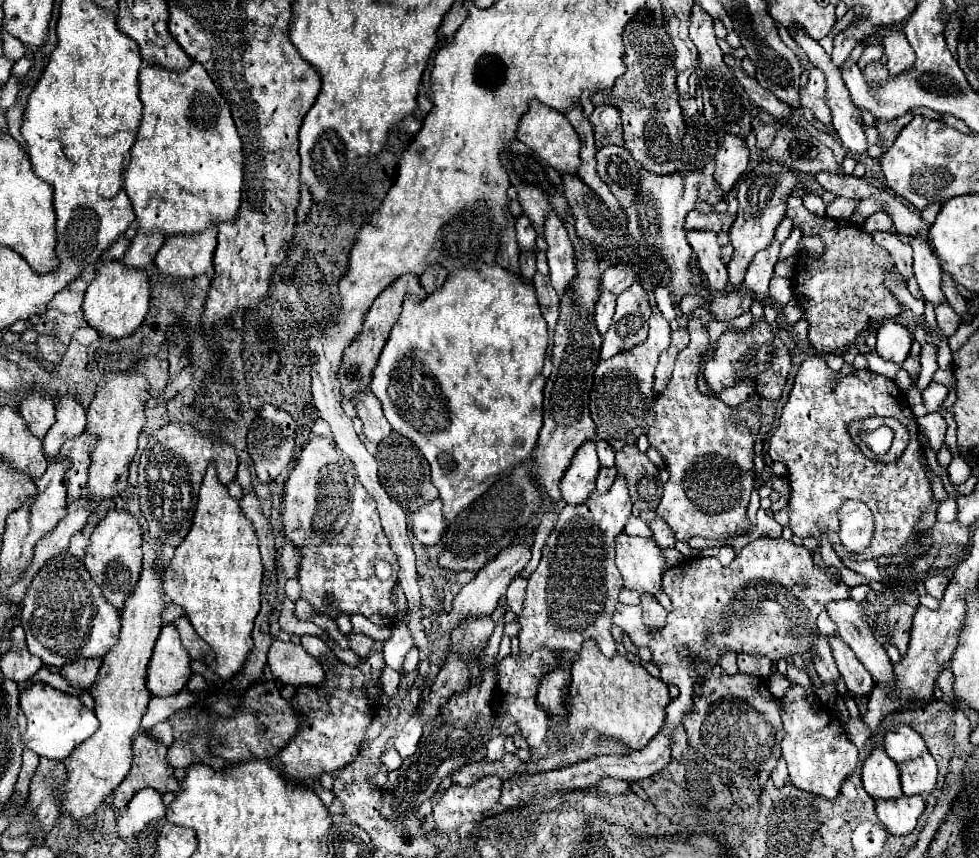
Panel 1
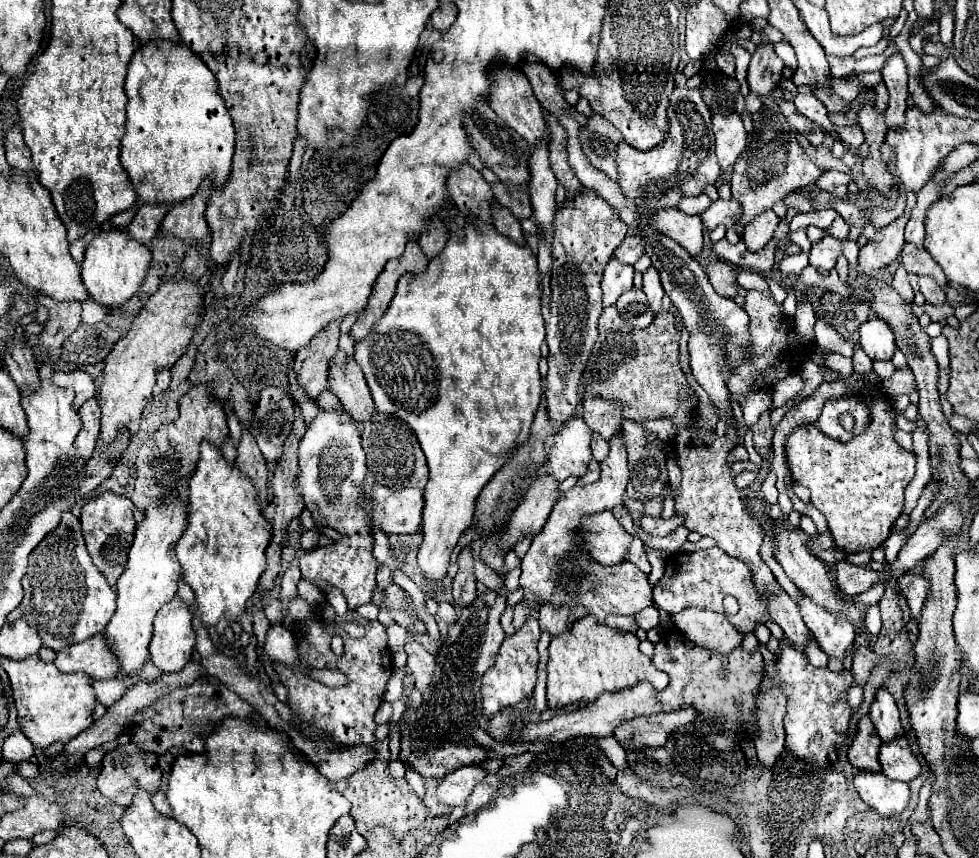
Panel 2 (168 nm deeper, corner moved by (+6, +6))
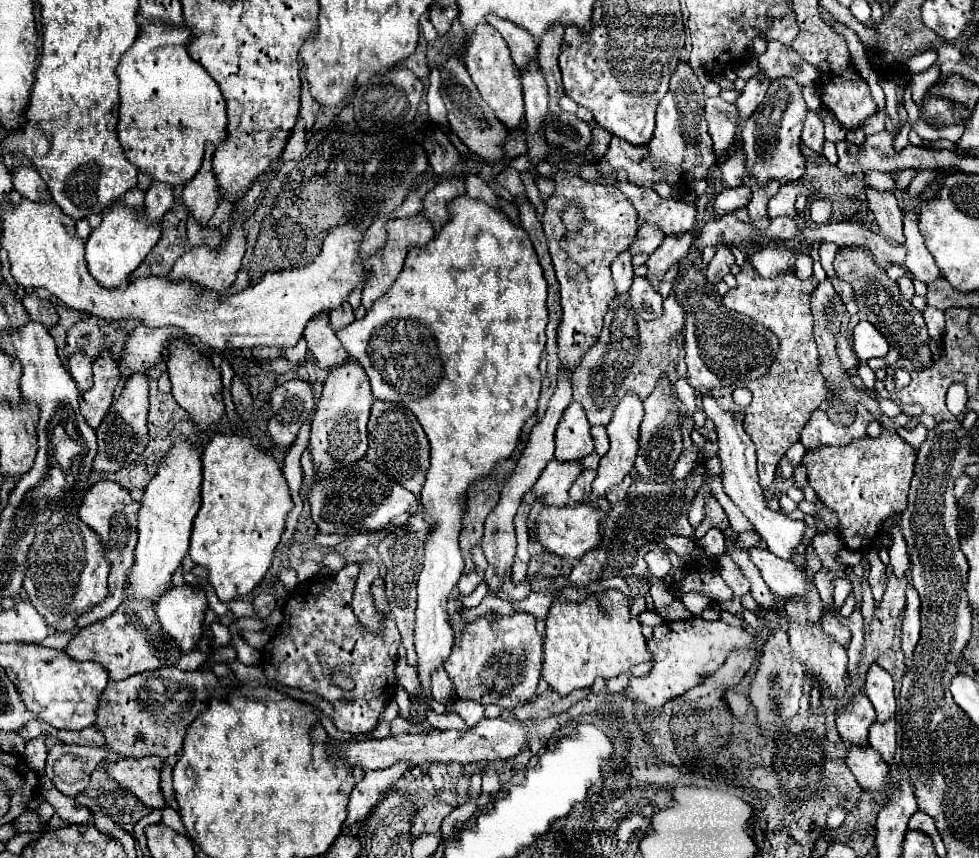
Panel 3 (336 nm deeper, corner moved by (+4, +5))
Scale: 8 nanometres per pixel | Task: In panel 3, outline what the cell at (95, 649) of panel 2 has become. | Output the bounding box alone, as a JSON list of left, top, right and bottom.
[64,600,180,680]

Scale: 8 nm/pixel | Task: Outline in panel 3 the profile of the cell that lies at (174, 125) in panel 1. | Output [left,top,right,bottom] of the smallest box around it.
[116,24,228,186]

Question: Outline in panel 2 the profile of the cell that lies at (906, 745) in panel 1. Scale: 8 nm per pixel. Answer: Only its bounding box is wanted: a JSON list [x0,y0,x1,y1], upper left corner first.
[870,689,902,741]

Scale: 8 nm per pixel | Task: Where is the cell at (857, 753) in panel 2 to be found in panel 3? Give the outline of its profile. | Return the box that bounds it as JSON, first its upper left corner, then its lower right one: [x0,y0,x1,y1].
[836,692,876,748]

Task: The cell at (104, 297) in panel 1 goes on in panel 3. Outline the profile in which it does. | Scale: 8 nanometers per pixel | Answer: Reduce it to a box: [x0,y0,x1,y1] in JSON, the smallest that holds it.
[86,204,160,288]

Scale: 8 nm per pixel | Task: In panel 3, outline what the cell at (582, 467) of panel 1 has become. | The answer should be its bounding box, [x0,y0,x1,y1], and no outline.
[556,402,594,462]

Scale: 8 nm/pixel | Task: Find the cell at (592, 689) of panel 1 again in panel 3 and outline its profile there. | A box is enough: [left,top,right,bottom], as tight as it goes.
[542,590,650,696]

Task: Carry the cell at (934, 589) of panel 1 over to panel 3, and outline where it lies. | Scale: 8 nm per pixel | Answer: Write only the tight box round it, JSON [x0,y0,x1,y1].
[902,584,920,660]

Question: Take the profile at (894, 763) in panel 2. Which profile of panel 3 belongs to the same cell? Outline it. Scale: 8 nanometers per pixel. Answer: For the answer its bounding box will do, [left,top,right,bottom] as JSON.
[870,722,896,764]

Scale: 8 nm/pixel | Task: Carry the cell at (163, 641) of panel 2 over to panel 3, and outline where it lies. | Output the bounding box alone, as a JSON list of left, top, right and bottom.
[156,584,208,652]

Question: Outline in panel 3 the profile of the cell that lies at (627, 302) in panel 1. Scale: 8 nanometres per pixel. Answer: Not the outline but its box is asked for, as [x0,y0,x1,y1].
[630,278,662,320]

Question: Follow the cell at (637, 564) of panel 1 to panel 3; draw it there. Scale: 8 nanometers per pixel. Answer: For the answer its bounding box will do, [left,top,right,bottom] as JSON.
[536,504,602,560]

